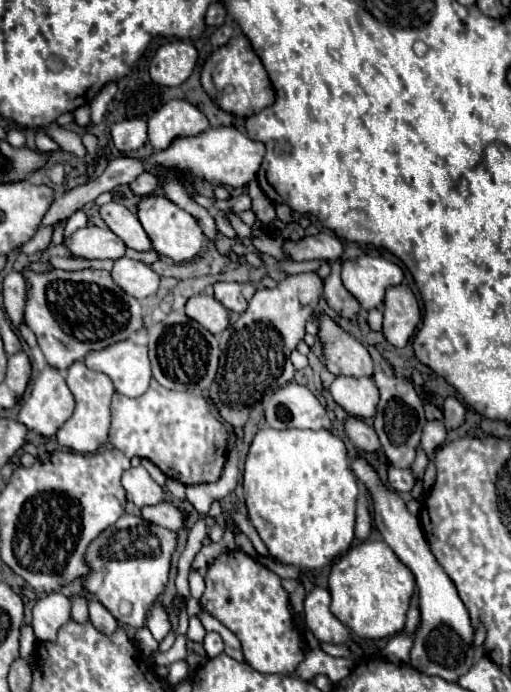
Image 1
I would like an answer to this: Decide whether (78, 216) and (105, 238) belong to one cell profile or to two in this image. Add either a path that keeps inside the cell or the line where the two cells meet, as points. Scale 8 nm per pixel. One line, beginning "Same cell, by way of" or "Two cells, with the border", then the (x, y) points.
Two cells, with the border (64, 236), (71, 236), (71, 233), (74, 233), (75, 231), (77, 231), (77, 229), (82, 229), (83, 227), (86, 227), (89, 224)

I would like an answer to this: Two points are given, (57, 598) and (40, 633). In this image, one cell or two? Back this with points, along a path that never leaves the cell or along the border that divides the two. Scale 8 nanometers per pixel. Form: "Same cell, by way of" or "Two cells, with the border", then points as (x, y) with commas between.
Same cell, by way of (38, 623)

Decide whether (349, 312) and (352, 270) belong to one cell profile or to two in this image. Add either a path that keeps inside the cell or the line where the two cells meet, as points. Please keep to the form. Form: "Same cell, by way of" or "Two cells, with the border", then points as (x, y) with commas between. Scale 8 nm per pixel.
Two cells, with the border (342, 261), (340, 276), (343, 285), (357, 299), (362, 308)

